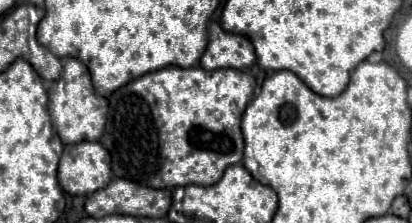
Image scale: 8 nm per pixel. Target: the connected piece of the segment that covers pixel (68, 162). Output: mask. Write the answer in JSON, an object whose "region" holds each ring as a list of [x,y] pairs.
{"region":[[[98,141],[64,145],[58,165],[58,181],[70,195],[88,195],[112,179],[108,151]]]}

